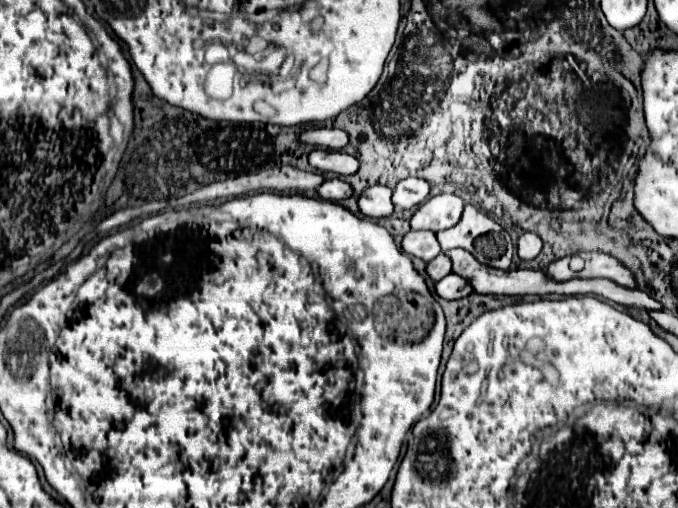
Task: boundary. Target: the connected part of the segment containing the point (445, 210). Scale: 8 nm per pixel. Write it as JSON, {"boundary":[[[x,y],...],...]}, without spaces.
{"boundary":[[[438,194],[426,200],[416,214],[412,216],[412,228],[414,230],[432,230],[440,232],[446,228],[452,228],[460,222],[464,210],[464,200],[456,194]]]}

